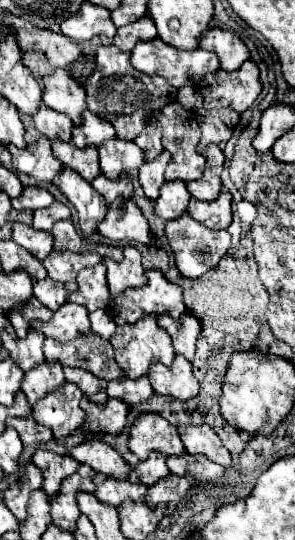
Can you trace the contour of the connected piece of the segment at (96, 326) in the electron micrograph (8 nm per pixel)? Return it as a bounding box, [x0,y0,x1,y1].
[89,310,117,340]

